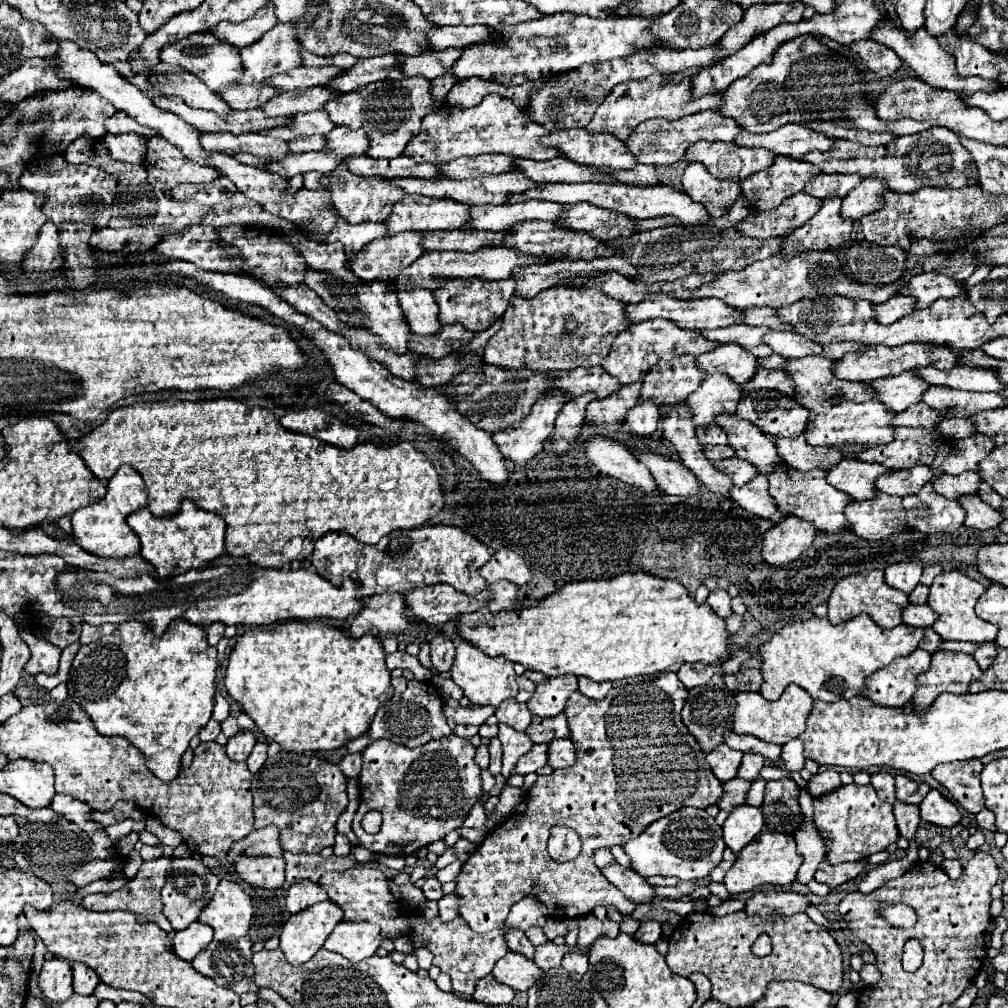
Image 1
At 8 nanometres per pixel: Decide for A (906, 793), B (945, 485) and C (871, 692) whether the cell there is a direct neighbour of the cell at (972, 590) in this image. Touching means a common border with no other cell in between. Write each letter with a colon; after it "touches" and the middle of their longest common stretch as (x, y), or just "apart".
A: apart
B: apart
C: apart

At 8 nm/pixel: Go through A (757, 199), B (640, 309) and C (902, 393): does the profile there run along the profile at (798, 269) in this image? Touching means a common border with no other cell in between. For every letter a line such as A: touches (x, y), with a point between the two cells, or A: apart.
A: apart
B: touches (717, 299)
C: apart

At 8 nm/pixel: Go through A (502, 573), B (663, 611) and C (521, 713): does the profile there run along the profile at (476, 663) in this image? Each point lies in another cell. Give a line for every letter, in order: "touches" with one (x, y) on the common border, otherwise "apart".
A: apart
B: touches (487, 654)
C: touches (505, 700)

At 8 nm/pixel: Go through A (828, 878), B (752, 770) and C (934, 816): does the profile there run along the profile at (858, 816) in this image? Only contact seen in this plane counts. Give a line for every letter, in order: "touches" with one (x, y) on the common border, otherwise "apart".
A: touches (843, 862)
B: apart
C: apart

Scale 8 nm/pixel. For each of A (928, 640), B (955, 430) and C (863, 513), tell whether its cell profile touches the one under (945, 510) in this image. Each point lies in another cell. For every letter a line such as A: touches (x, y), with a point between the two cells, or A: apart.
A: apart
B: apart
C: touches (905, 512)

